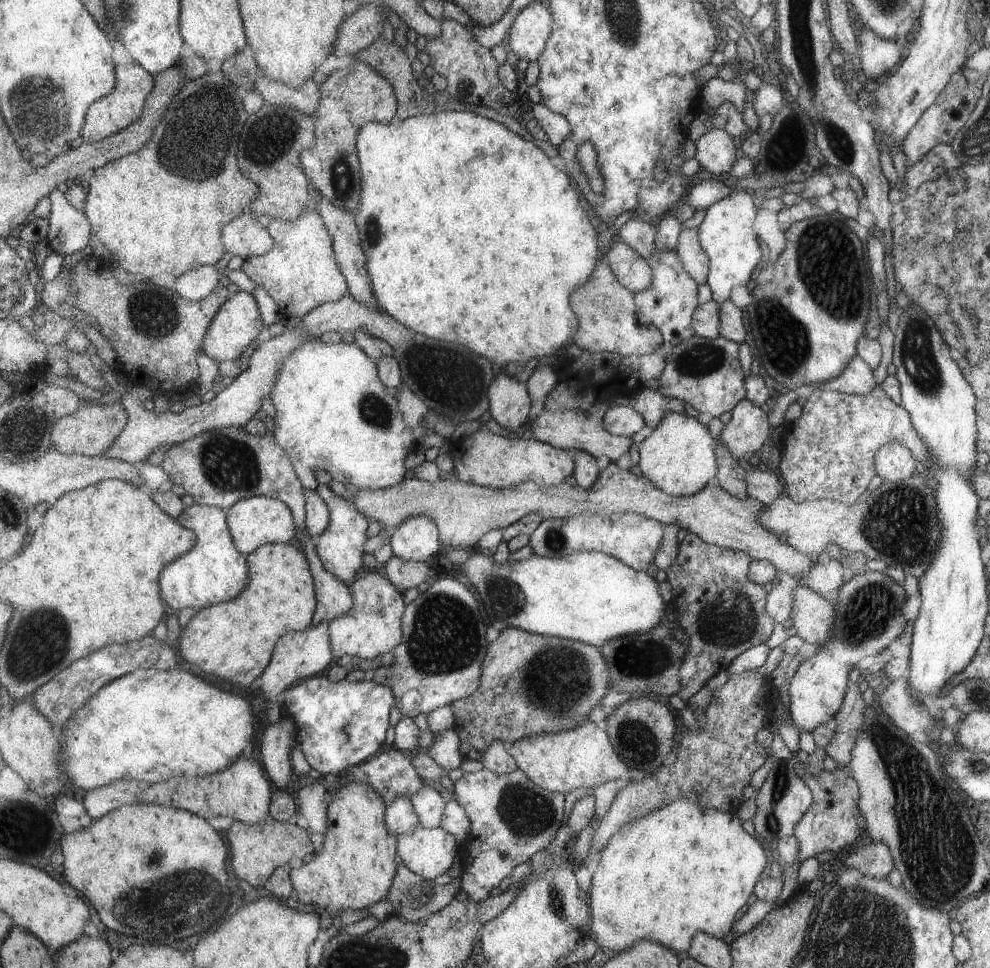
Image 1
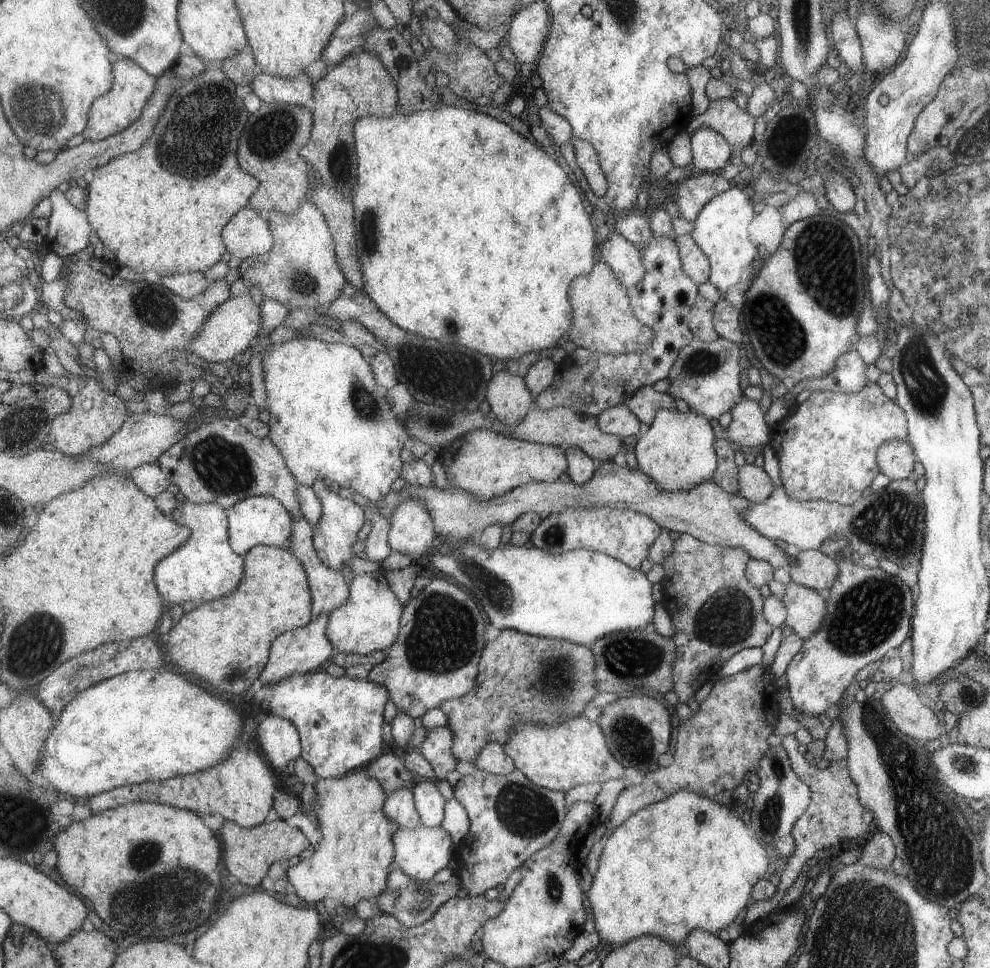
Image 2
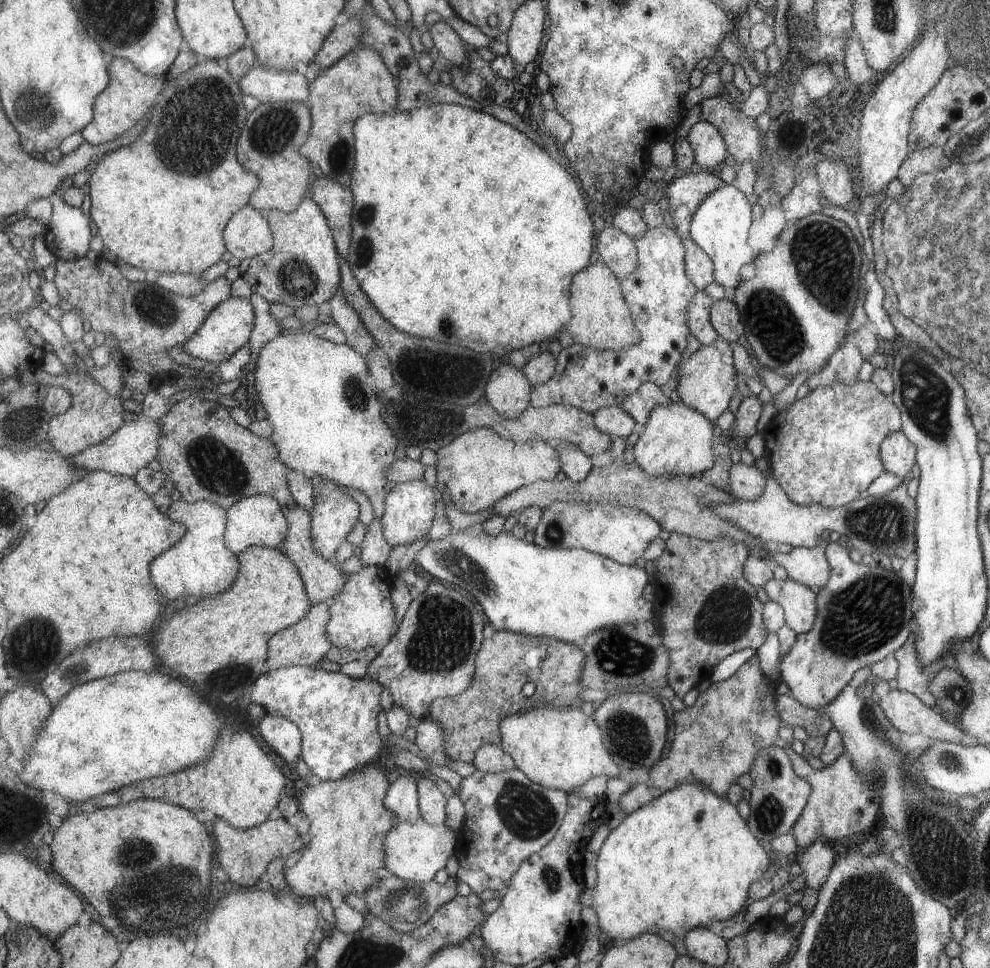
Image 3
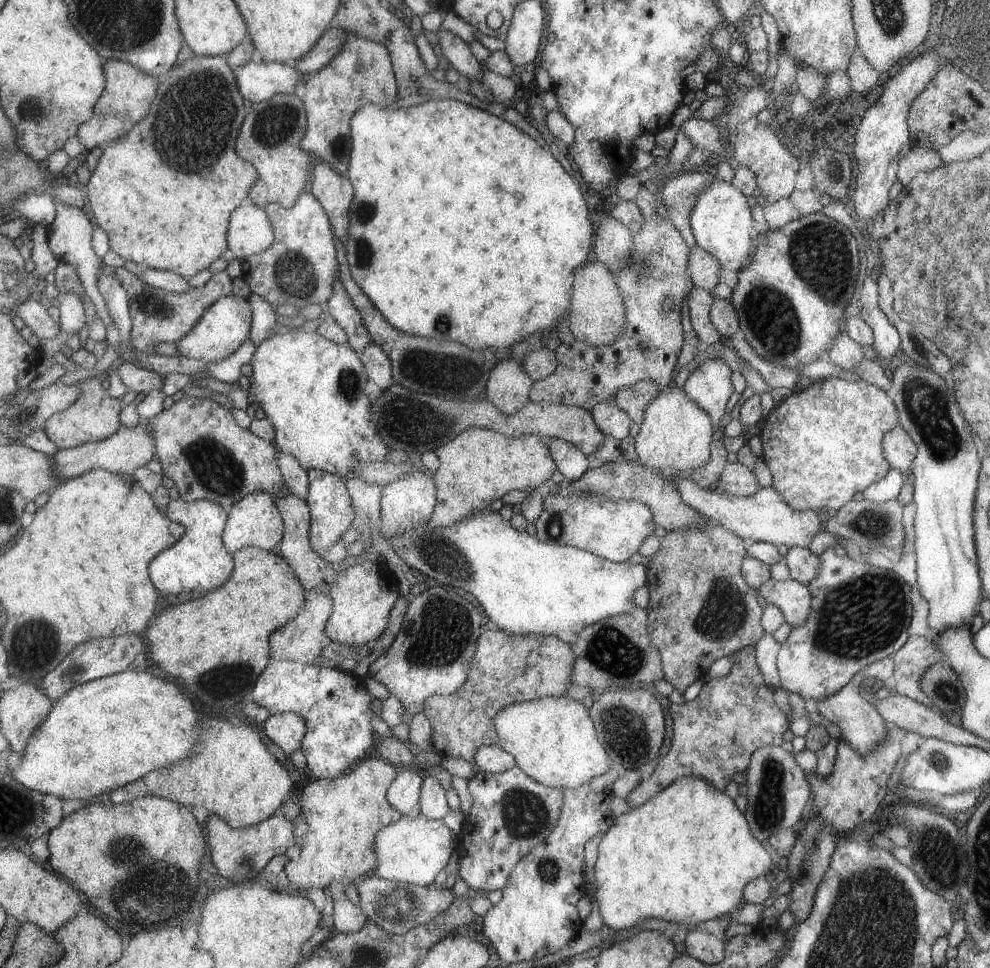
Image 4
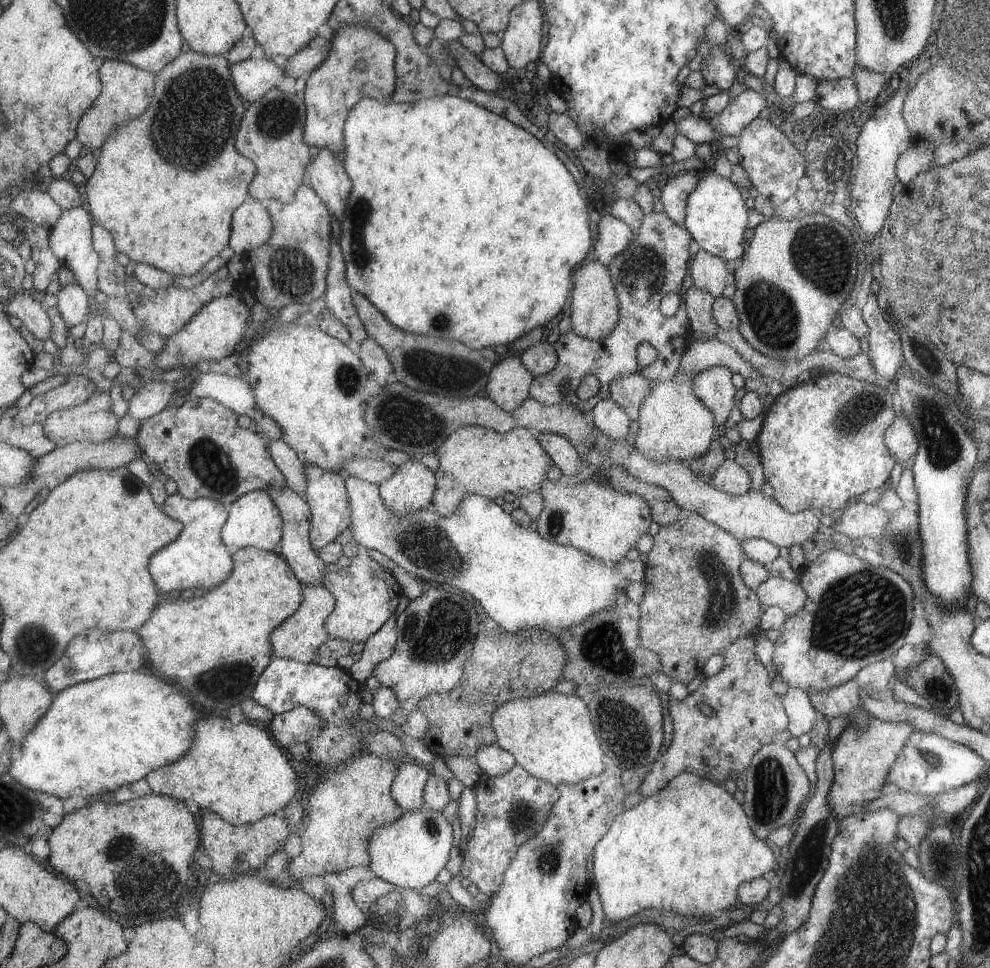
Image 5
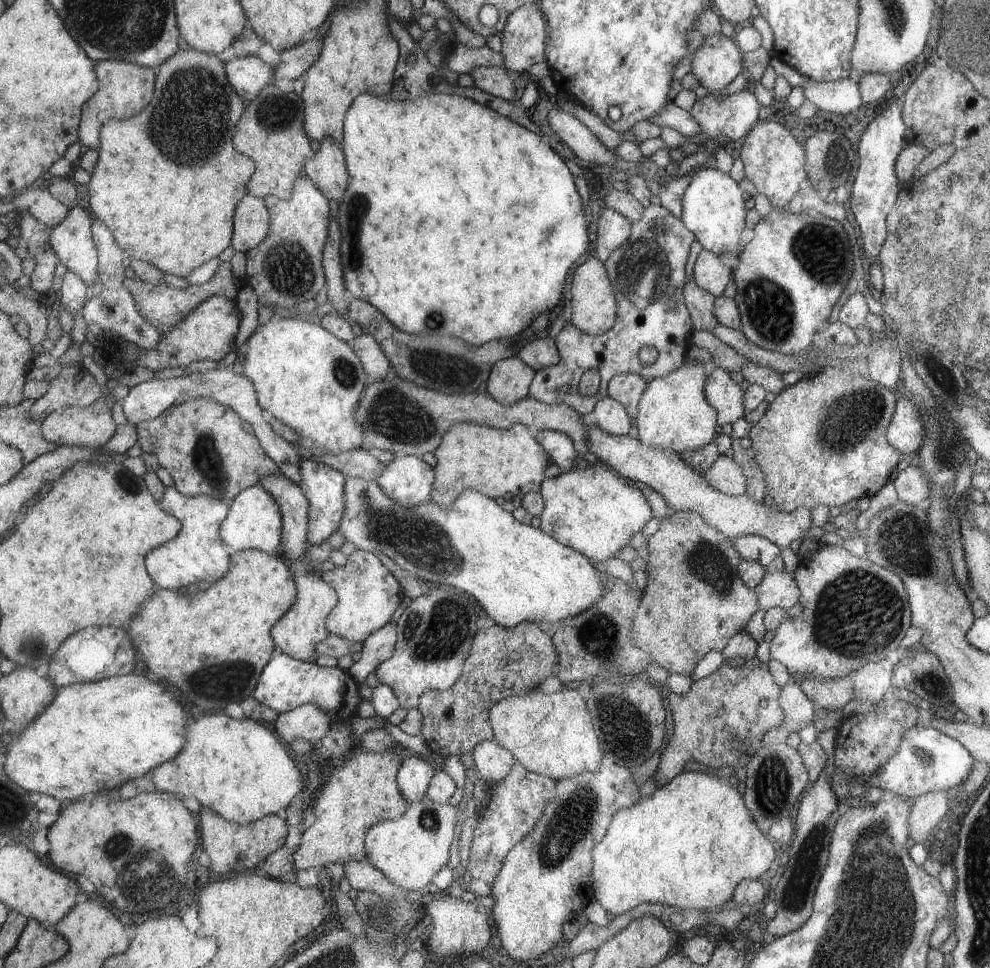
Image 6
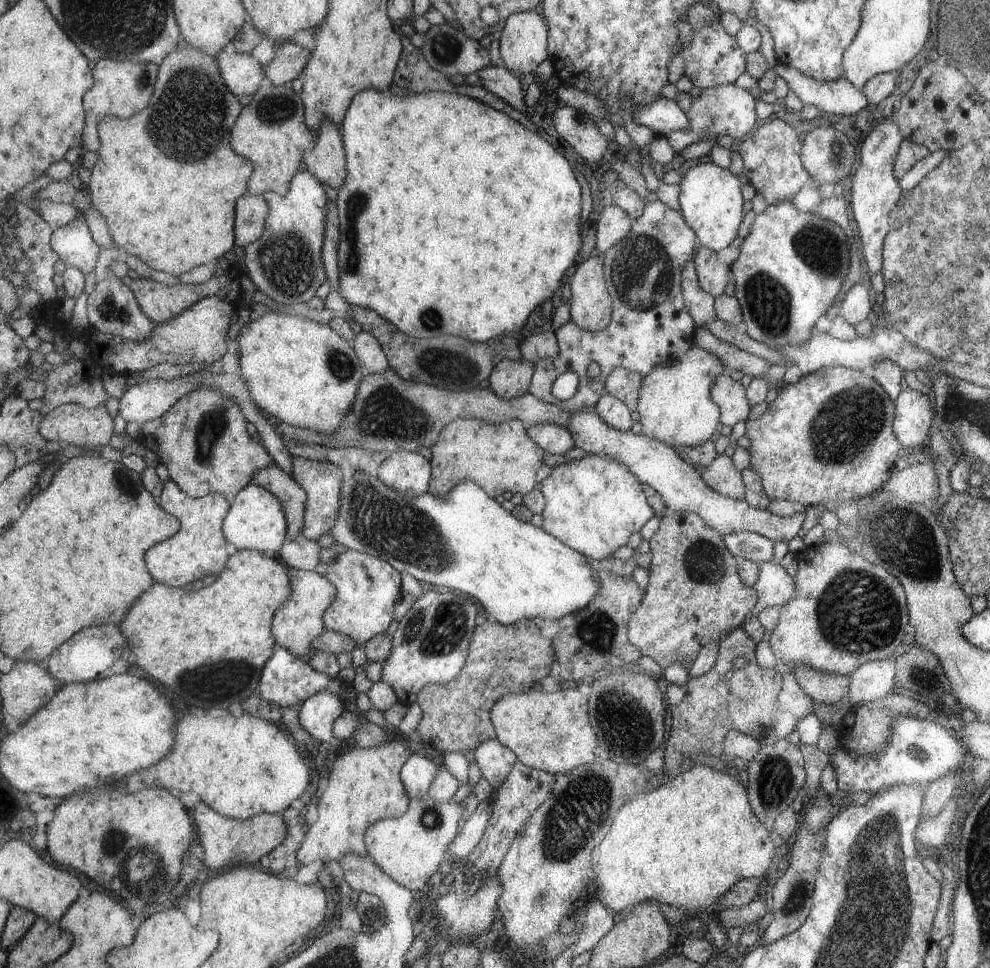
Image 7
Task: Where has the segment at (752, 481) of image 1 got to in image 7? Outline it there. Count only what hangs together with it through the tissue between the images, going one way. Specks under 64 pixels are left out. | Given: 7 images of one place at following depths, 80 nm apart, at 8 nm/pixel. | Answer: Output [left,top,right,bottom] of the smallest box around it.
[701,454,743,500]

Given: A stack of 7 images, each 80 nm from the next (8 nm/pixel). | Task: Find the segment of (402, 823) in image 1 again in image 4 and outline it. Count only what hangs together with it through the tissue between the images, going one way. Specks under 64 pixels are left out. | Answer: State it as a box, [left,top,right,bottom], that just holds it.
[388,767,426,816]

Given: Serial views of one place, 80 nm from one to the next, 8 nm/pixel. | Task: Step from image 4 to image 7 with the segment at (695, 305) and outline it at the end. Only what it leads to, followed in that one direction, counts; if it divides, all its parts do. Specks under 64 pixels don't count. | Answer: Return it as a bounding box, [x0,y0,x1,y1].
[680,260,716,327]

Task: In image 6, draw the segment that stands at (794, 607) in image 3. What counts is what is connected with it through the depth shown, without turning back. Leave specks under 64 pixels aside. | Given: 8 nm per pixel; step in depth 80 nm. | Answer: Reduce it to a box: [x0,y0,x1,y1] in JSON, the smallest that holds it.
[753,571,799,612]

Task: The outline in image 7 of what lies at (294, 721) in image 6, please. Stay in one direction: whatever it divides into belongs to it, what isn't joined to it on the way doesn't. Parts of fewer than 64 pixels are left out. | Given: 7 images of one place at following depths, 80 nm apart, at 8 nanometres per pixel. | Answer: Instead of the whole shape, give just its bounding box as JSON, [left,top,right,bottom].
[299,690,345,742]

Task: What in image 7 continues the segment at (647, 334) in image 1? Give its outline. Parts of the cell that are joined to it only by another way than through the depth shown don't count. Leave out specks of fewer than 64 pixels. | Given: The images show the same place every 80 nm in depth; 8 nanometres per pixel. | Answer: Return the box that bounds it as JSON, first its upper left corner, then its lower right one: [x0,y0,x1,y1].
[570,258,612,331]

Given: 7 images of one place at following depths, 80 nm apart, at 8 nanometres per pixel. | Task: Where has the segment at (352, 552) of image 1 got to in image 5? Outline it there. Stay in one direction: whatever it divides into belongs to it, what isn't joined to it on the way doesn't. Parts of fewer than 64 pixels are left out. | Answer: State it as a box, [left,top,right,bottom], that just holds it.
[305,465,352,552]

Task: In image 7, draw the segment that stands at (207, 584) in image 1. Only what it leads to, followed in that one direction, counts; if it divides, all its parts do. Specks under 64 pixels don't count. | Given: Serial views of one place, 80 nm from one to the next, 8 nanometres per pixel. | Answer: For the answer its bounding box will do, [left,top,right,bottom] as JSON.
[146,479,232,588]

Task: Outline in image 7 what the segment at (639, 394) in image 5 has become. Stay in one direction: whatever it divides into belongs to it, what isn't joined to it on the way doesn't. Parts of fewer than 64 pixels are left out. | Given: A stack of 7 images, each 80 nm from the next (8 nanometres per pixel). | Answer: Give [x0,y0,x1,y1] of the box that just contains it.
[604,368,641,410]

